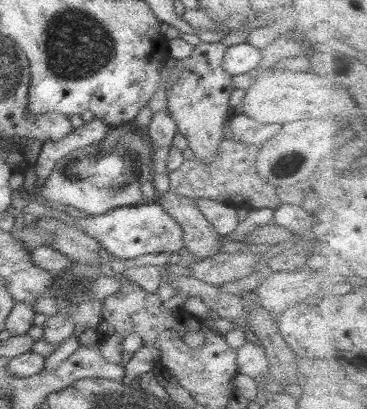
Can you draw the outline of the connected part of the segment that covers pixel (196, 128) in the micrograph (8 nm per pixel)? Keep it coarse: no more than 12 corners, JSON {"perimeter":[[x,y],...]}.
{"perimeter":[[226,41],[195,46],[166,92],[194,157],[217,157],[229,115]]}

